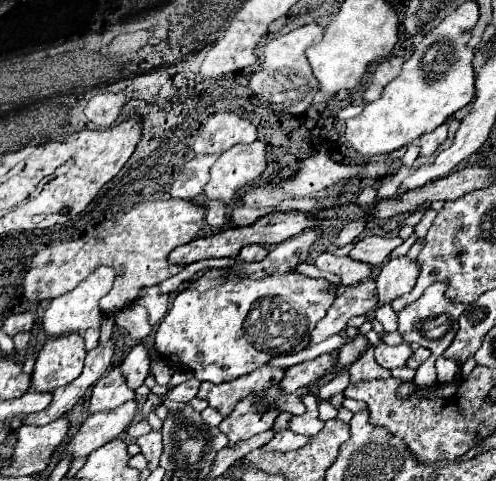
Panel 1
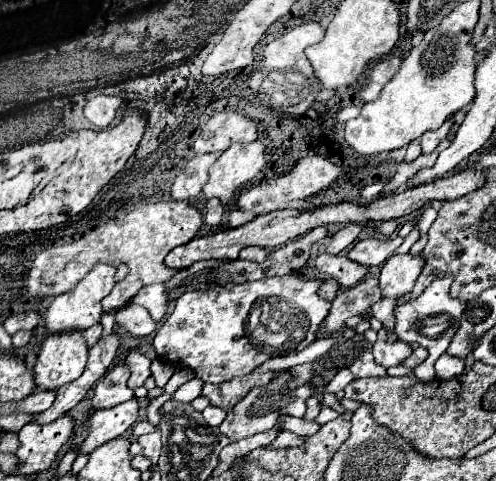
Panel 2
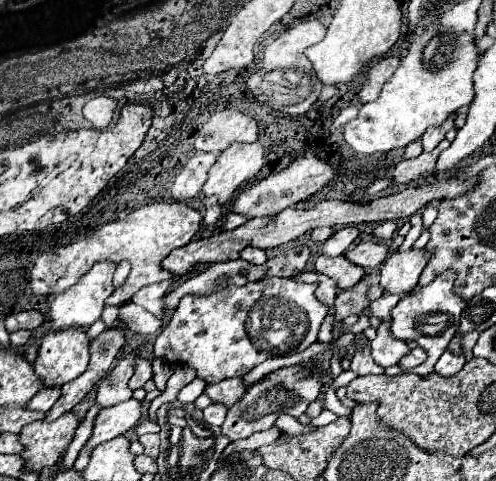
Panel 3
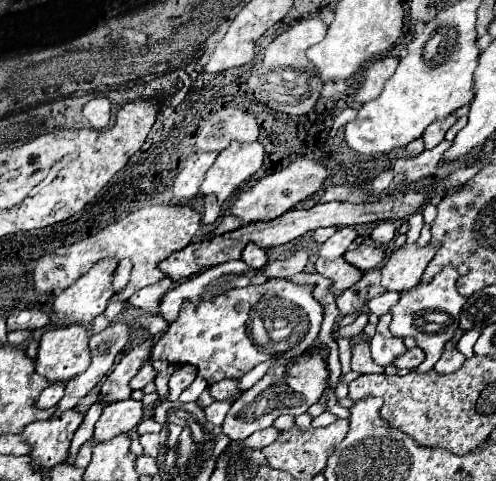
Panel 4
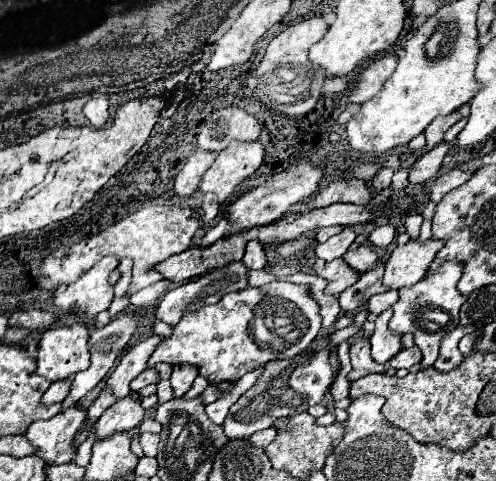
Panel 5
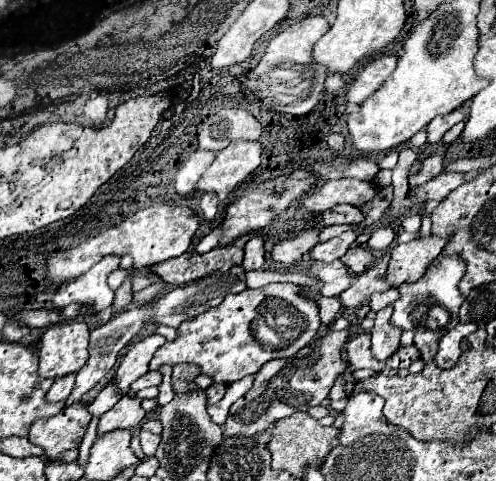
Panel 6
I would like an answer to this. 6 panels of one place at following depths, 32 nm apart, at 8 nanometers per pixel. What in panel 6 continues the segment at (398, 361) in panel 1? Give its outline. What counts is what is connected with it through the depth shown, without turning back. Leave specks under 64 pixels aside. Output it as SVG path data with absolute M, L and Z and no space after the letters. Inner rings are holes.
M392 306L380 310L376 314L376 324L372 328L372 356L380 362L386 362L392 352L400 348L400 330L390 326L390 316L392 316Z

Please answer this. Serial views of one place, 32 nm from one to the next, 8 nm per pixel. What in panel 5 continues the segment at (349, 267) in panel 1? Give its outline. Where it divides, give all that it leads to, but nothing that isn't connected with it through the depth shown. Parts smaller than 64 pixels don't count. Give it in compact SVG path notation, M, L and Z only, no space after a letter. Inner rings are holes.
M336 258L332 262L326 262L326 260L316 260L314 264L314 272L322 278L328 280L328 286L326 286L326 292L328 294L340 294L344 292L346 288L350 288L356 280L358 280L358 272L348 268L348 264L342 260L342 258Z

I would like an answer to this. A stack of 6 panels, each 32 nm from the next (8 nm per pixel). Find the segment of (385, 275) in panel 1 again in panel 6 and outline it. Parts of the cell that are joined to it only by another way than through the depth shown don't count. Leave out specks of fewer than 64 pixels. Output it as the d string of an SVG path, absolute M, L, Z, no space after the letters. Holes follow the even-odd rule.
M416 238L406 244L396 244L390 256L390 264L386 270L386 280L394 288L400 284L412 284L420 280L426 272L426 268L432 264L432 260L440 254L444 248L446 238Z

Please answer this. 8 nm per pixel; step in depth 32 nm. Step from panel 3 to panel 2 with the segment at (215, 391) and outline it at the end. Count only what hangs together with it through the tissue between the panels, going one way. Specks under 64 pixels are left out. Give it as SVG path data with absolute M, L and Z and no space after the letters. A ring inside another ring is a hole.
M268 370L268 372L252 372L248 376L240 376L236 380L228 380L224 384L204 384L202 386L202 394L192 400L194 410L204 410L208 404L222 408L224 412L230 412L238 400L242 400L252 388L260 388L266 386L272 378L276 378L278 372ZM206 398L210 400L206 400Z

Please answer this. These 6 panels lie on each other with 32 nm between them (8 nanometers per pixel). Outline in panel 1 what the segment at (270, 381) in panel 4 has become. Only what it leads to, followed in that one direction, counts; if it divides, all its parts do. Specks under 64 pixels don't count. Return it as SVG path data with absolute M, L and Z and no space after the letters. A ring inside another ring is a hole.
M272 386L260 398L250 396L248 400L242 400L234 408L234 412L222 420L220 432L226 434L228 446L234 446L236 442L246 440L254 434L266 432L272 428L274 418L284 410L296 416L304 414L304 404L302 404L304 394L306 390L302 388L300 392L294 392L294 396L280 396L280 388Z

